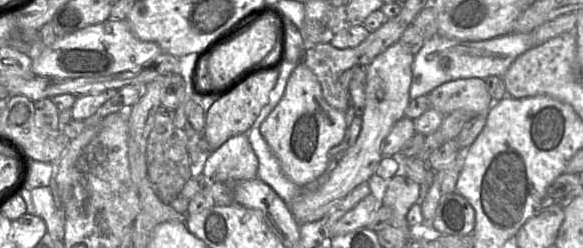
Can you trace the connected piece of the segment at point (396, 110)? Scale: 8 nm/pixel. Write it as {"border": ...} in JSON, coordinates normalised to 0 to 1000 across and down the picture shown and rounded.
{"border":[[[684,169],[672,177],[630,266],[628,407],[621,508],[609,581],[580,653],[563,730],[547,762],[521,762],[504,794],[494,839],[516,907],[547,887],[566,831],[592,794],[617,742],[631,734],[657,637],[654,589],[672,512],[690,480],[703,411],[702,363],[707,327],[710,222]]]}

